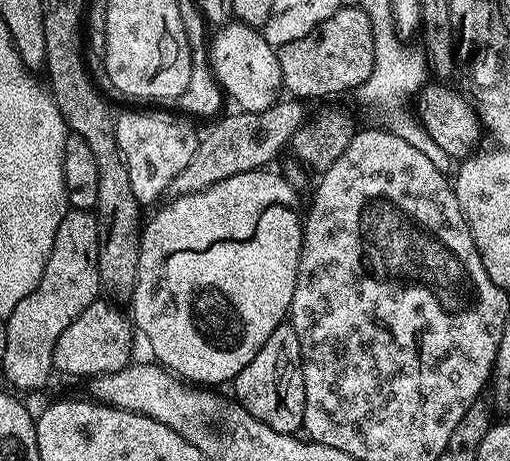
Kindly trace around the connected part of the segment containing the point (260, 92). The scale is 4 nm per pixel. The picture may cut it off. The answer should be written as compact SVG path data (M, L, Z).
M239 22L226 24L210 40L212 73L224 90L225 97L232 100L241 112L261 112L275 104L282 96L282 66L278 66L276 49L266 42L263 31Z

